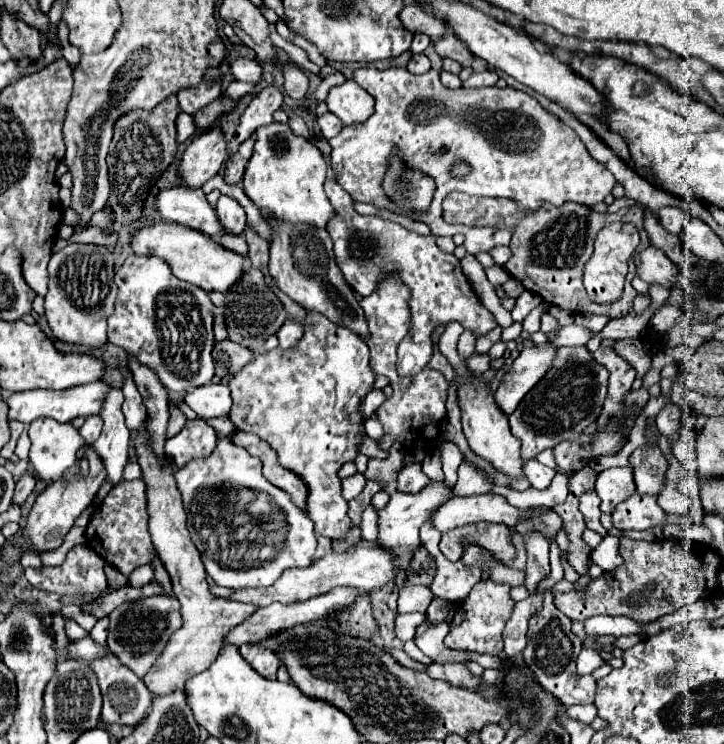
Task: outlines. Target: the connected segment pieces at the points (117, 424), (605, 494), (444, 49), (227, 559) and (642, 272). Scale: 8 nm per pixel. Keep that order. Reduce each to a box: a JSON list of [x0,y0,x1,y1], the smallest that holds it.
[[93,389,129,485],[597,467,635,513],[435,31,477,67],[173,435,317,589],[635,245,677,287]]

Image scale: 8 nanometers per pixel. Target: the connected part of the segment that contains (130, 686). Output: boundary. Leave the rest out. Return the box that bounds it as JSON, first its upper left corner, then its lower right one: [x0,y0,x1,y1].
[89,649,151,725]

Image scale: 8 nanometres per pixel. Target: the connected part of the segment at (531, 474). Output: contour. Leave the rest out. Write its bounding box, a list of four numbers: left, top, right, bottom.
[523,459,555,489]

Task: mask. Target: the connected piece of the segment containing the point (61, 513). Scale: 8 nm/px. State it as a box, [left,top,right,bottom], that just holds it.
[1,445,105,563]

